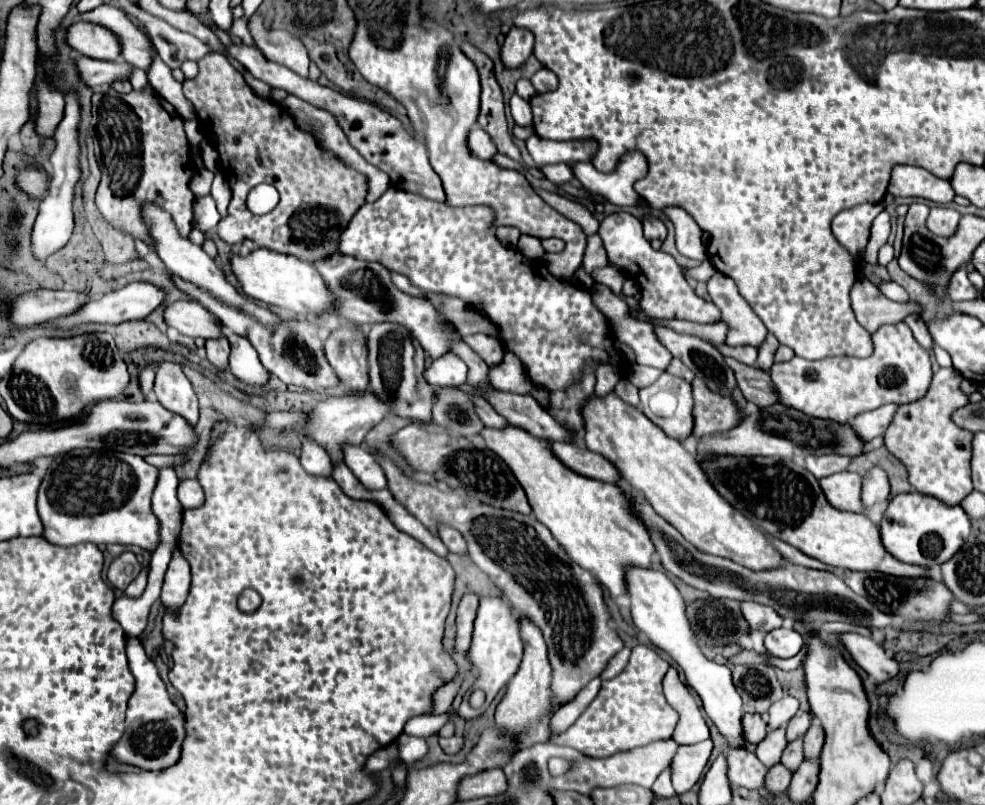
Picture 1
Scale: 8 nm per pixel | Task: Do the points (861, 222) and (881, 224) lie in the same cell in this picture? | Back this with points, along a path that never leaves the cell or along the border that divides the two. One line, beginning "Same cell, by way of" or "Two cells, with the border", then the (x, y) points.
Two cells, with the border (864, 256), (866, 253), (867, 244), (870, 240), (873, 222), (875, 221), (875, 218), (884, 209)

